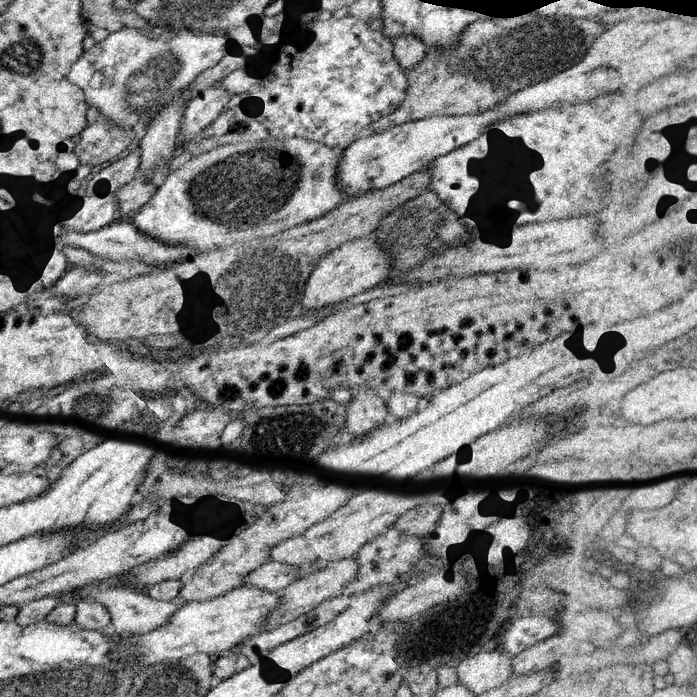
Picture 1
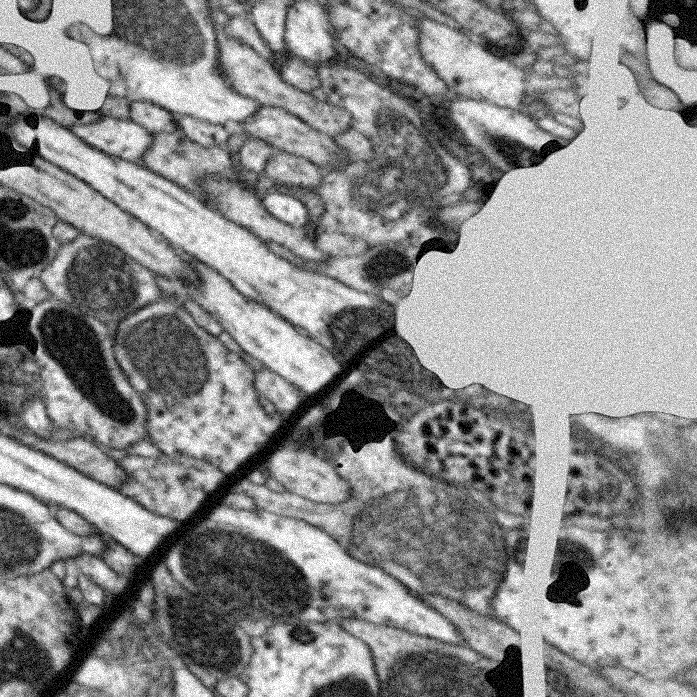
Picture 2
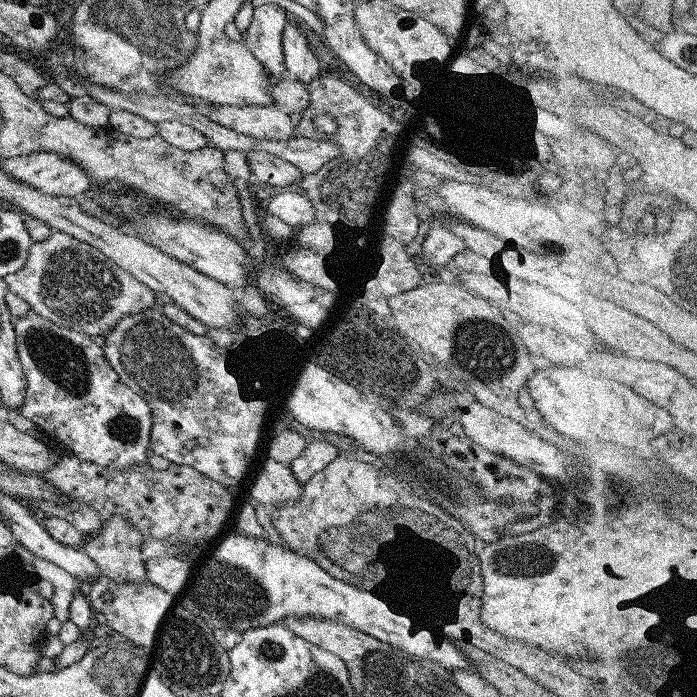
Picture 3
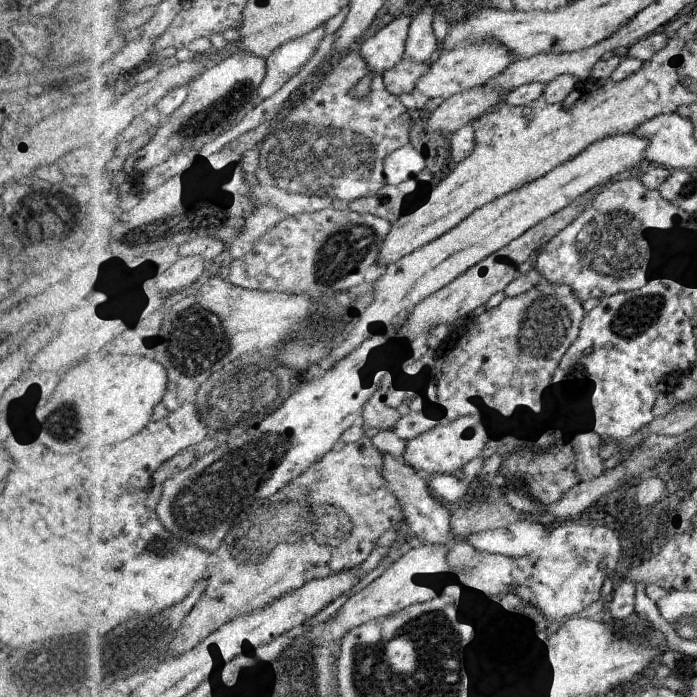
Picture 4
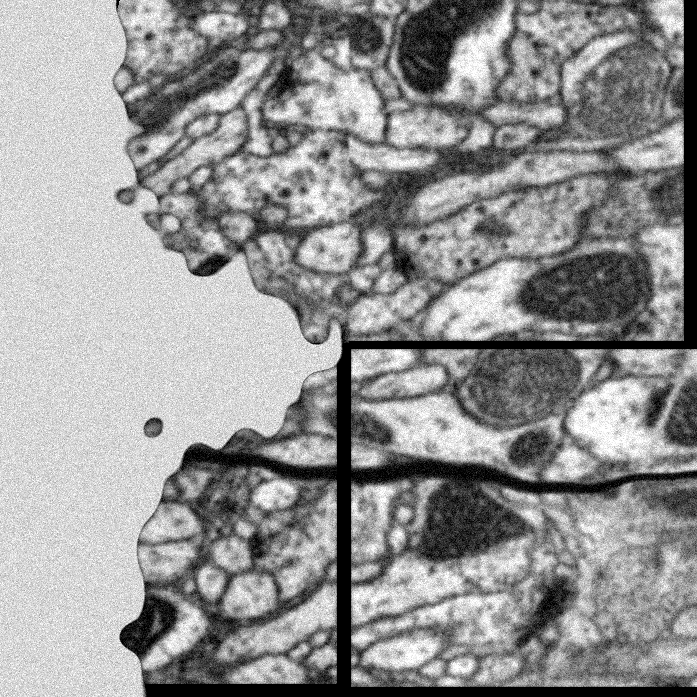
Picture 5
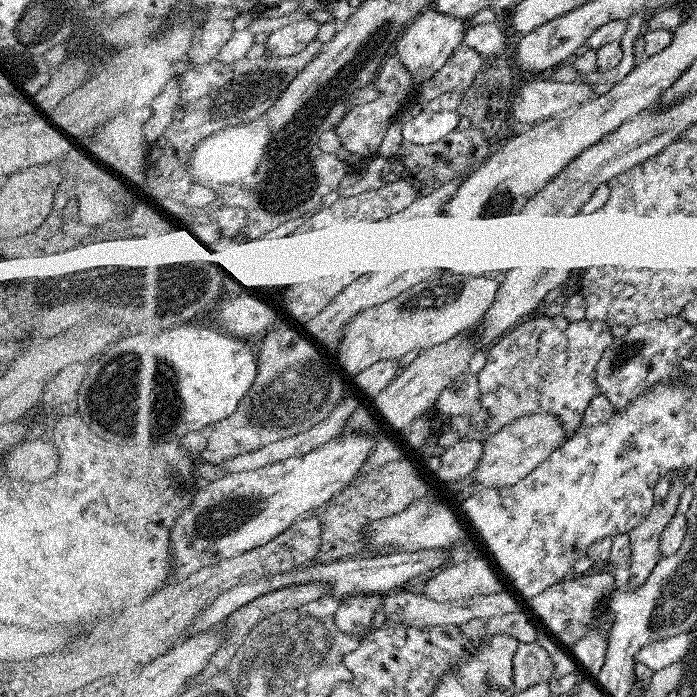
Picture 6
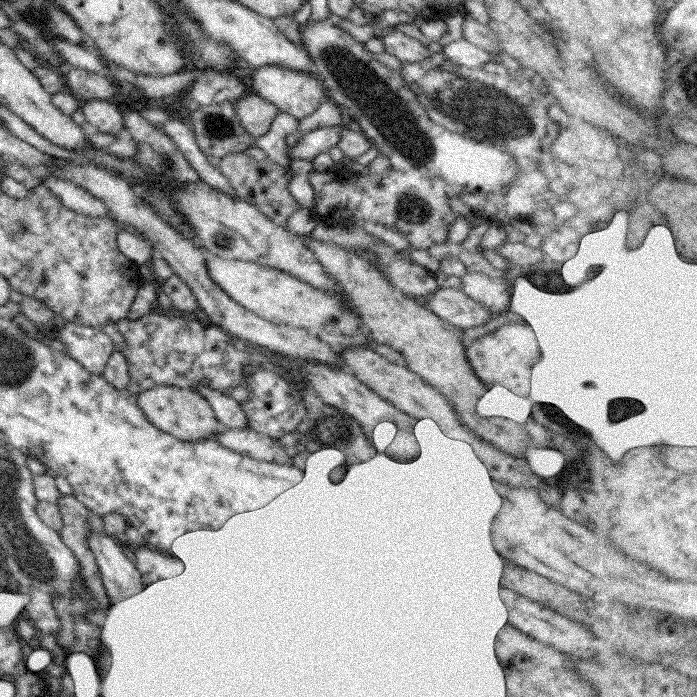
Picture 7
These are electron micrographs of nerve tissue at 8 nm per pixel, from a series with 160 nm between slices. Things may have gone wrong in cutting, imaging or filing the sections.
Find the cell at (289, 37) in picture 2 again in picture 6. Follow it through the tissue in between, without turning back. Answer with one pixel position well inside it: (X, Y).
(427, 46)

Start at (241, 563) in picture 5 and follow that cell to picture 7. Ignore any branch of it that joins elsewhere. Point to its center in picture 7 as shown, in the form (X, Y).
(255, 115)

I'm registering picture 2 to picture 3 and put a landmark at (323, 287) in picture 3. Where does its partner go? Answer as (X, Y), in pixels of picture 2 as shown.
(327, 283)

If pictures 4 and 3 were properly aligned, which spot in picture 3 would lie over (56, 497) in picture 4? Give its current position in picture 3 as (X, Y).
(637, 499)

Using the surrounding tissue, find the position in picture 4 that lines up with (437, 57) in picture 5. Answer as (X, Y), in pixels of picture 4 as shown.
(426, 655)

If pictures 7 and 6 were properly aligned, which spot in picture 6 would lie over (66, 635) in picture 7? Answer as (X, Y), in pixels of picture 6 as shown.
(657, 675)

